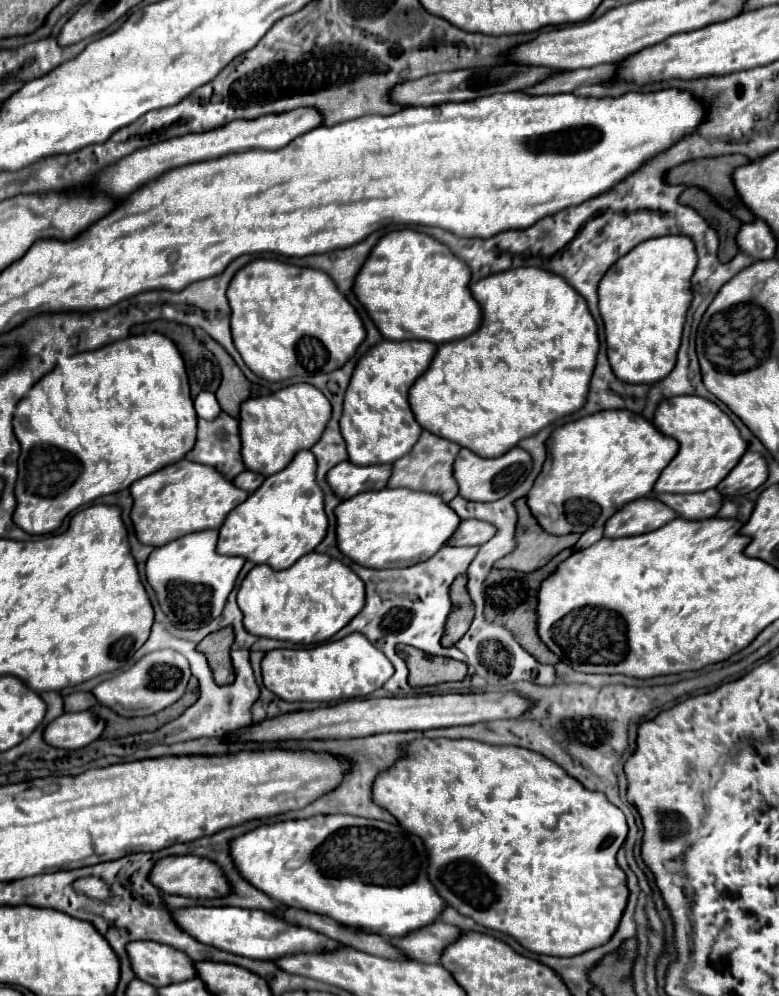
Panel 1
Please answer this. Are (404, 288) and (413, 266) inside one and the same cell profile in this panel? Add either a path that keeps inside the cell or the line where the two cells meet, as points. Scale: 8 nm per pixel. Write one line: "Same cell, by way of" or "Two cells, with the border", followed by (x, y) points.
Same cell, by way of (410, 277)

